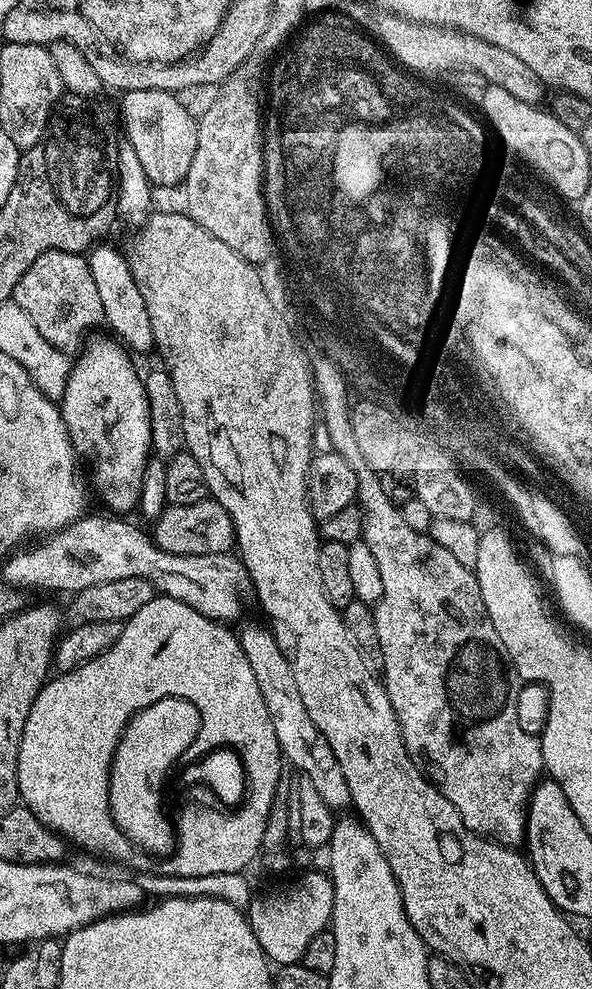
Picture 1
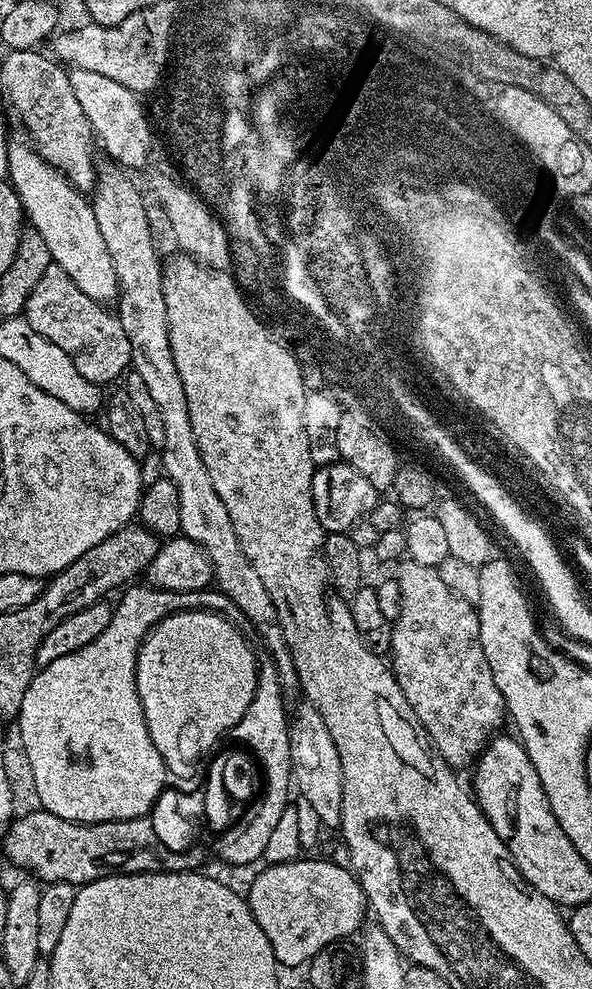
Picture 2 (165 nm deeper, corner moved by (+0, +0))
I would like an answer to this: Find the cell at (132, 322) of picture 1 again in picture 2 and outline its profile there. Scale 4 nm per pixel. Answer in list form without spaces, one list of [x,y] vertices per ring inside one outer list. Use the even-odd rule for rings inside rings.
[[[16,140],[9,143],[7,179],[20,198],[23,213],[30,216],[29,225],[46,242],[53,263],[59,265],[88,298],[103,304],[113,301],[119,295],[117,278],[91,203],[65,180],[63,173],[45,163],[31,145],[24,144]]]

